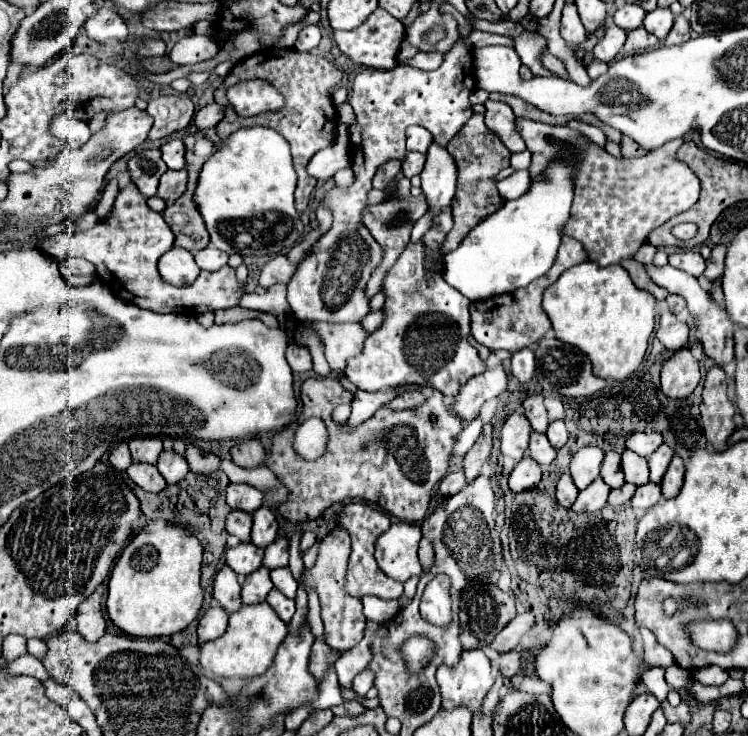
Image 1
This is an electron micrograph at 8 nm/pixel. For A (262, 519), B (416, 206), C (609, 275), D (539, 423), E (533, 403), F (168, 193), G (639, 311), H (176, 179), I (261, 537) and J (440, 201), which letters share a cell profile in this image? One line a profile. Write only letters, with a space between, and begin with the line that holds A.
A I
B
C G
D E
F H
J

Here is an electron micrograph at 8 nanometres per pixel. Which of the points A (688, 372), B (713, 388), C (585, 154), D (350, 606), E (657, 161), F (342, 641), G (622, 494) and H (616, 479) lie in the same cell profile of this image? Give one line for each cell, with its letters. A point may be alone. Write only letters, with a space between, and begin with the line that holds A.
A
B
C E
D F
G
H

